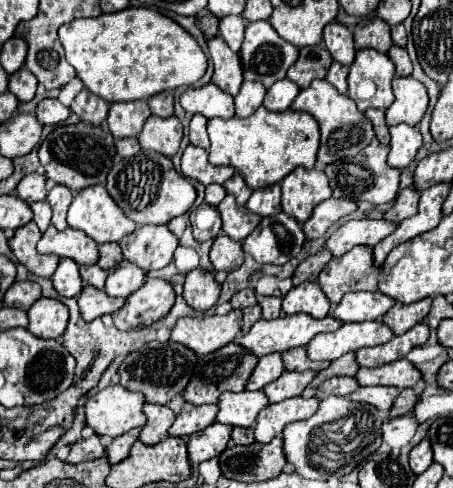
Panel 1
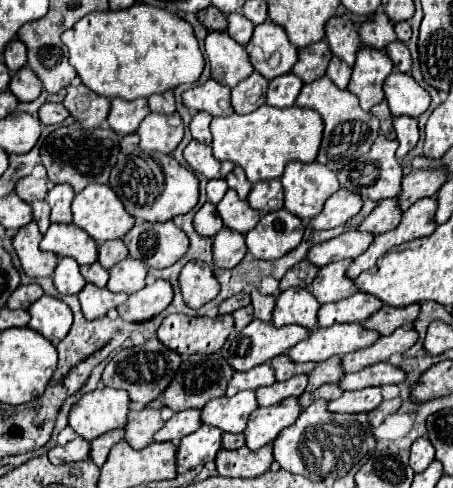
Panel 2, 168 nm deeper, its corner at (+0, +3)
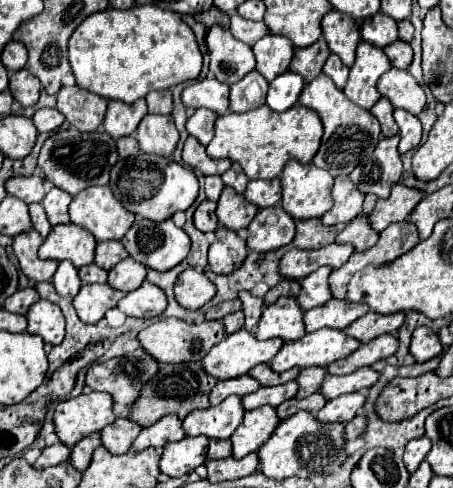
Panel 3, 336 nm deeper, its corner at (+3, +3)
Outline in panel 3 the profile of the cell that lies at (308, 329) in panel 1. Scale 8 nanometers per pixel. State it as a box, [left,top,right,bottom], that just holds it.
[201,329,281,379]

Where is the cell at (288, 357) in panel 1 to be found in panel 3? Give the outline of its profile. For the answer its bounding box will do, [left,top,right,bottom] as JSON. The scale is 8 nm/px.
[249,365,299,387]

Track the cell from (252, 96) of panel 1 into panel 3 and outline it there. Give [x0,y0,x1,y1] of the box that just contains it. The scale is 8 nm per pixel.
[229,71,267,113]

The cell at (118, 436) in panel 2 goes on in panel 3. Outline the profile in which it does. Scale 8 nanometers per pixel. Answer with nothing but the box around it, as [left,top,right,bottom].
[69,433,101,471]

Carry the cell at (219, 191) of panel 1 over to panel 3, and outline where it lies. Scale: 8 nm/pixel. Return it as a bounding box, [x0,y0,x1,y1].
[205,175,223,201]

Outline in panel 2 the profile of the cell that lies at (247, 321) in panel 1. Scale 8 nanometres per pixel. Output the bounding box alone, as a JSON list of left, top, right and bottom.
[232,305,254,331]

